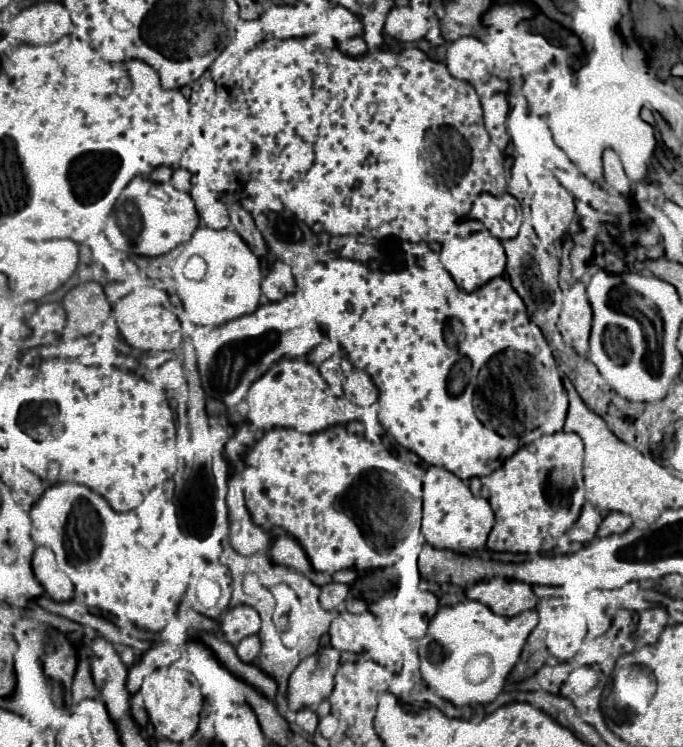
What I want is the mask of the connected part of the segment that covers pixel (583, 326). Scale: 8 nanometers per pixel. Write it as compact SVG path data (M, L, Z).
M581 280L573 282L569 290L565 290L561 320L581 354L587 354L587 340L591 330L591 308L585 294L585 284Z

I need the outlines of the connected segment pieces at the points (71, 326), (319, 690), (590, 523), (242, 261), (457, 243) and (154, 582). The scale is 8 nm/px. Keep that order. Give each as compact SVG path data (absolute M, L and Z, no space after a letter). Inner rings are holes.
M83 282L71 288L63 298L63 308L67 312L67 326L61 340L93 334L111 314L111 306L97 282Z
M331 646L307 656L293 670L287 682L287 704L293 712L317 706L333 690L333 676L339 666L339 652Z
M587 502L583 512L581 512L581 518L579 518L579 542L581 544L593 540L595 532L599 530L601 520L603 520L603 516L599 514L599 508L595 504Z
M201 226L195 230L193 238L177 248L179 256L173 262L173 268L181 268L187 264L191 256L201 256L207 264L207 272L203 280L187 280L179 278L175 294L181 298L183 314L195 324L219 326L237 316L249 314L259 306L261 298L261 266L257 254L237 236L235 230L215 230Z
M481 230L477 234L471 234L465 240L459 238L445 238L443 248L441 248L441 260L447 268L447 272L453 276L455 284L465 290L465 292L475 292L481 284L489 282L495 276L505 274L505 264L507 264L507 254L499 238L491 236L487 230Z
M65 482L47 488L29 516L33 522L33 540L39 546L51 548L57 554L59 568L73 580L75 602L85 602L87 606L107 610L117 618L129 618L153 632L161 632L169 624L169 616L189 586L191 566L195 560L195 538L179 530L175 516L173 482L153 488L131 512L115 512L97 492L75 482Z

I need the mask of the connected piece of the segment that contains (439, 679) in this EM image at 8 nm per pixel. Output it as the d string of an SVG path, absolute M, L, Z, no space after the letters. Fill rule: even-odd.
M475 600L439 608L429 622L427 634L421 638L421 676L431 690L449 700L453 706L489 704L503 690L505 680L517 664L523 644L537 622L537 610L505 618Z

